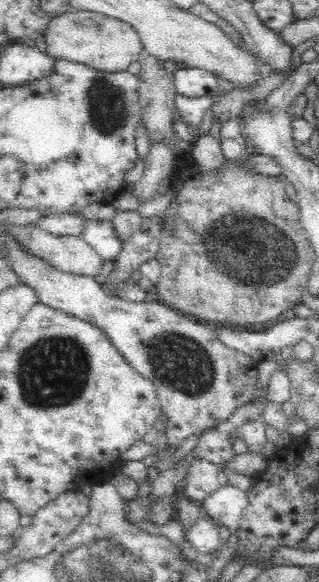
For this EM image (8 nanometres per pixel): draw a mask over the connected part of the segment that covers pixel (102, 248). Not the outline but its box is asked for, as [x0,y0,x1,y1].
[82,219,125,261]

